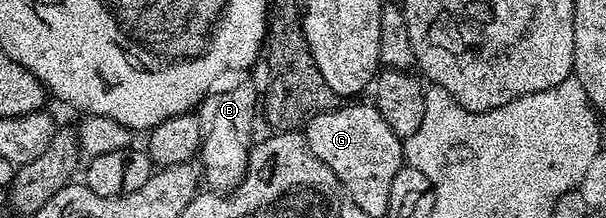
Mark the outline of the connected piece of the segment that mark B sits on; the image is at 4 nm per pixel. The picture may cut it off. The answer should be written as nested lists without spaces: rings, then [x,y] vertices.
[[[243,69],[221,73],[207,90],[207,96],[197,108],[203,139],[199,142],[197,162],[201,179],[212,192],[230,193],[245,177],[249,142],[243,135],[251,131],[255,123],[255,83]]]

